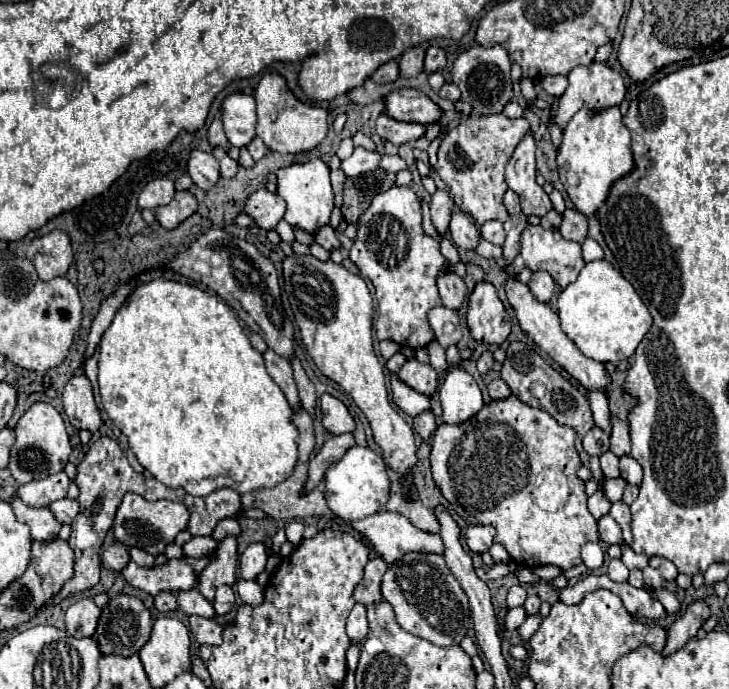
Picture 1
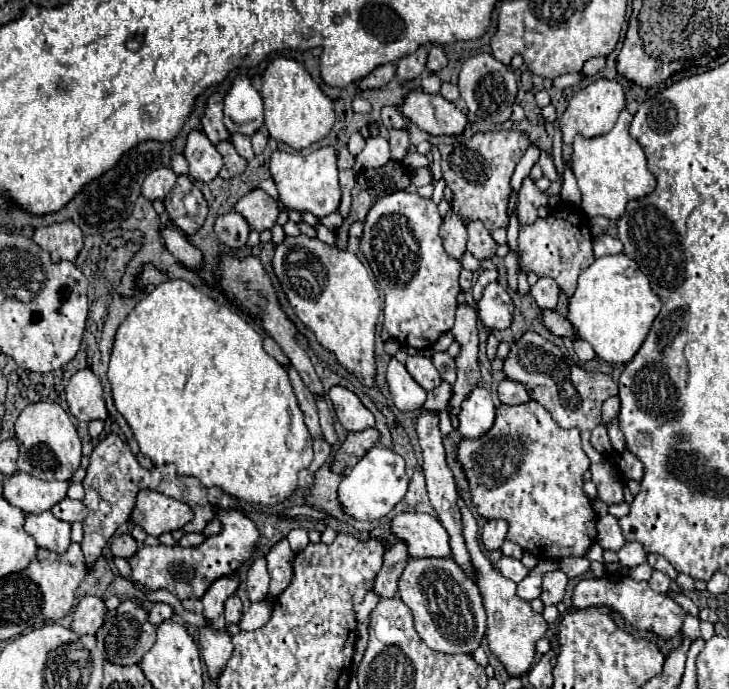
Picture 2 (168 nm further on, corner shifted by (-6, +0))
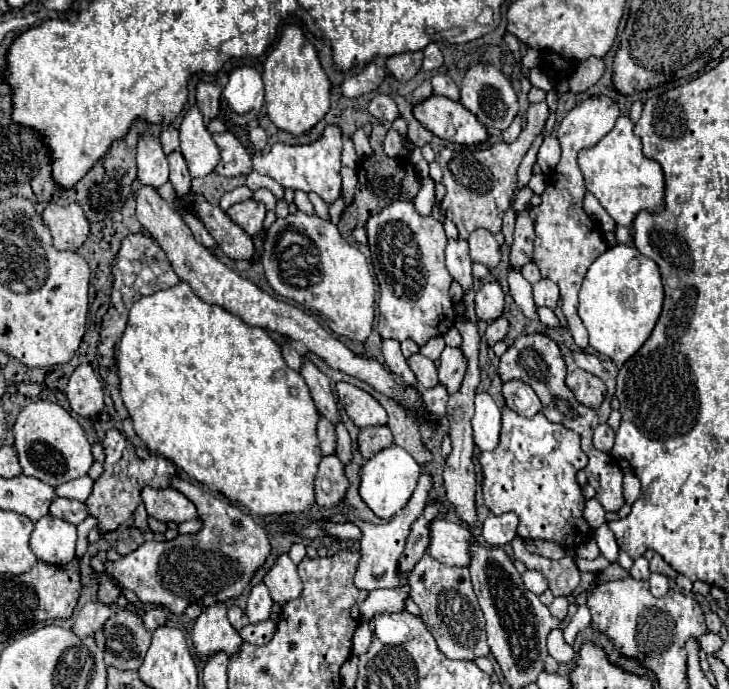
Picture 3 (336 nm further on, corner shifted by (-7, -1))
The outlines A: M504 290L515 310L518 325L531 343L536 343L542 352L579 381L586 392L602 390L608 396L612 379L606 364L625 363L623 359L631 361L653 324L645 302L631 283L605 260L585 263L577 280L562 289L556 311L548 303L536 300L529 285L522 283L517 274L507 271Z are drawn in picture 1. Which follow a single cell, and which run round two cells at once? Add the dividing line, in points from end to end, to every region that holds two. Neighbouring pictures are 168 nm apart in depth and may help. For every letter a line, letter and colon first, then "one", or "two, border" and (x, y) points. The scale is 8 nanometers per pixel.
A: two, border (556, 311), (560, 328), (576, 347), (589, 358), (599, 360), (605, 364)

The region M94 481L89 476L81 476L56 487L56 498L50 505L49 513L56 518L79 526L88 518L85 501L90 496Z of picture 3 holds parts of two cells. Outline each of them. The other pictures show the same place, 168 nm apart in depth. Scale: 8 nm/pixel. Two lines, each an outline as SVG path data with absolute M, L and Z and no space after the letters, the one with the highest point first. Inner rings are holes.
M81 476L81 478L69 480L69 482L64 482L64 484L56 487L56 495L85 503L92 492L94 481L89 476Z
M56 498L50 505L49 513L56 518L70 522L74 526L79 526L88 518L88 509L85 503L78 502L71 498Z

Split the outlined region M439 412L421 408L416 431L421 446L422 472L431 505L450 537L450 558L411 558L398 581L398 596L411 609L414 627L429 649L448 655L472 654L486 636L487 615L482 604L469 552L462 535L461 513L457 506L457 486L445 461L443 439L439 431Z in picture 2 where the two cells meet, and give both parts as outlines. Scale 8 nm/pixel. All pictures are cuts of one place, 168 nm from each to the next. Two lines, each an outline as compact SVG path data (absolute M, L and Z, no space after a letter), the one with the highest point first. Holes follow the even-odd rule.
M421 408L419 417L417 417L416 421L416 431L423 456L421 470L426 479L428 497L431 505L435 508L439 521L441 521L443 527L447 529L447 533L449 533L452 559L463 568L463 571L465 571L467 576L476 580L469 552L467 552L467 546L465 545L462 535L461 513L457 506L457 486L455 484L453 473L451 473L452 470L449 465L447 465L447 461L445 461L446 452L443 448L444 437L441 436L441 431L439 430L439 412Z
M411 558L398 581L398 594L411 609L414 627L429 649L448 655L472 654L486 636L487 615L476 580L450 558Z

